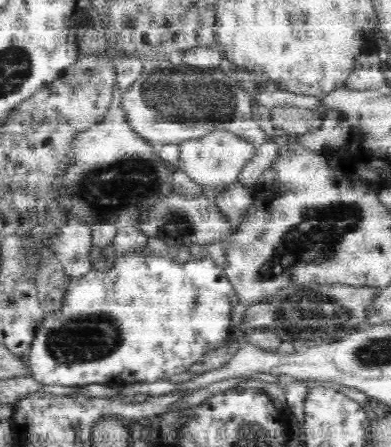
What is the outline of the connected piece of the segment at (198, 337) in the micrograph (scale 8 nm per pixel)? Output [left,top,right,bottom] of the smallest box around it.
[26,246,241,388]

